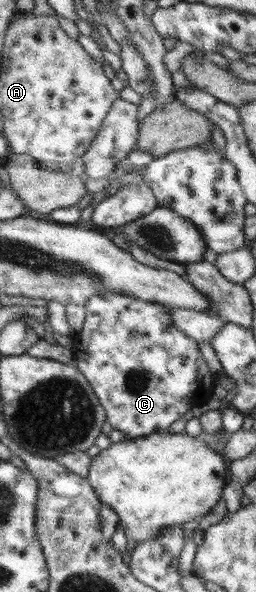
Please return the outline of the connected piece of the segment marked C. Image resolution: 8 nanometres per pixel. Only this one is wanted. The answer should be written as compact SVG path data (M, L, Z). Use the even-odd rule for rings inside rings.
M97 293L84 305L85 323L74 335L72 357L76 368L87 378L99 403L106 413L106 423L123 432L123 439L131 440L168 431L172 423L193 407L208 402L217 385L217 375L202 358L195 339L187 337L173 325L170 311L173 307L151 303L120 293Z

